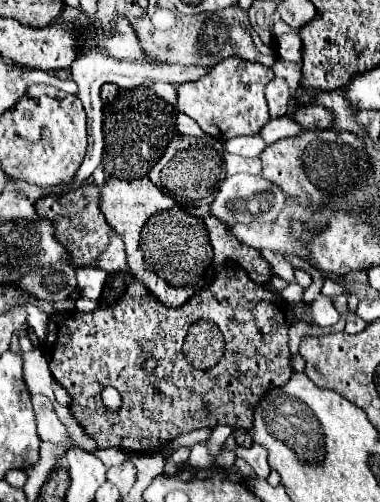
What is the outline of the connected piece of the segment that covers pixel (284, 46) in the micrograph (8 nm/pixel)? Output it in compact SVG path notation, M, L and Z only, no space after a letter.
M287 33L277 39L277 53L287 61L301 61L303 59L303 43L297 33Z

